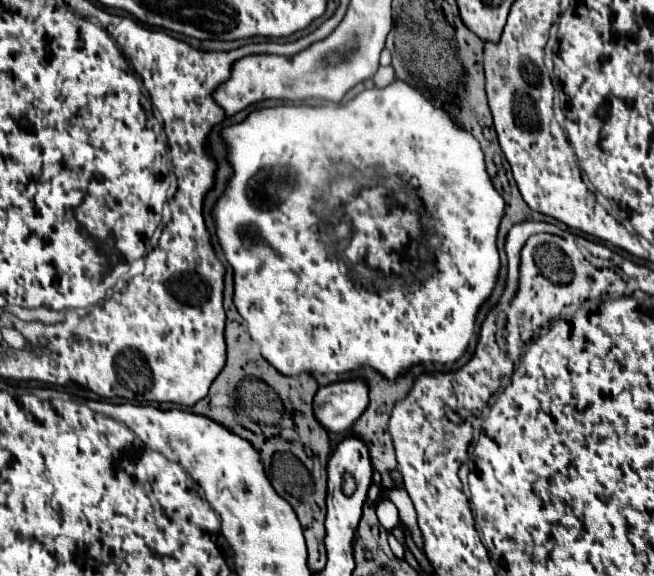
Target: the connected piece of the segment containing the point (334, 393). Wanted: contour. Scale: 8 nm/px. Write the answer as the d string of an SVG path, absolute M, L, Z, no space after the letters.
M363 379L337 381L321 387L315 395L315 417L327 431L347 431L355 419L367 409L367 383Z

